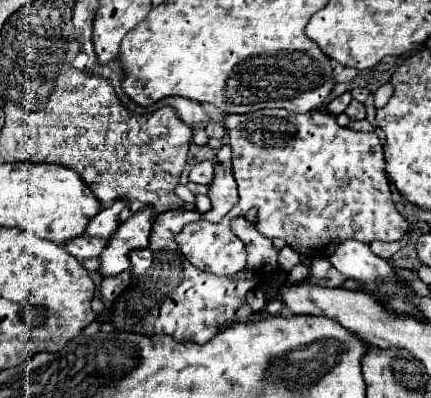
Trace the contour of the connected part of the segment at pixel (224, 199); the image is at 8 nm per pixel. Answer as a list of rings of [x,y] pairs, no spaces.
[[[220,163],[214,169],[214,179],[210,183],[208,197],[212,201],[212,209],[202,217],[210,221],[220,221],[238,203],[238,191],[236,191],[236,181],[232,177],[232,171],[226,171]]]

